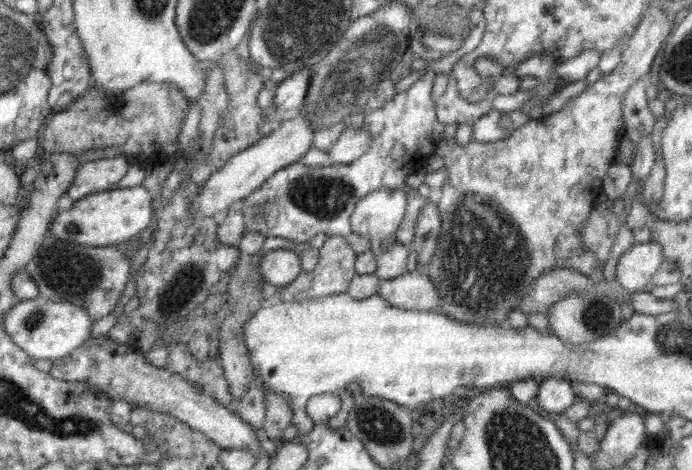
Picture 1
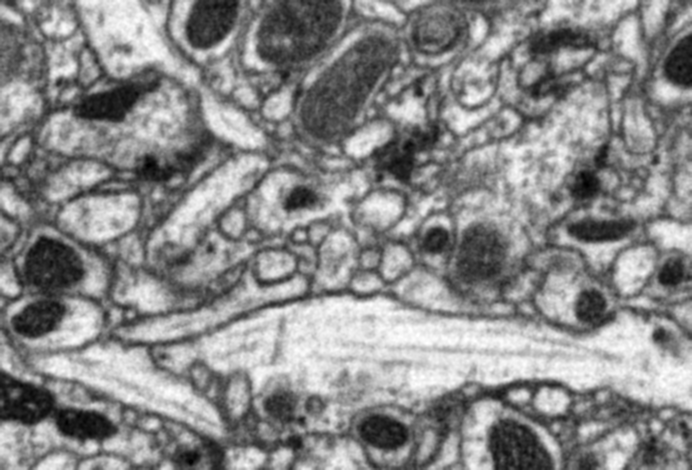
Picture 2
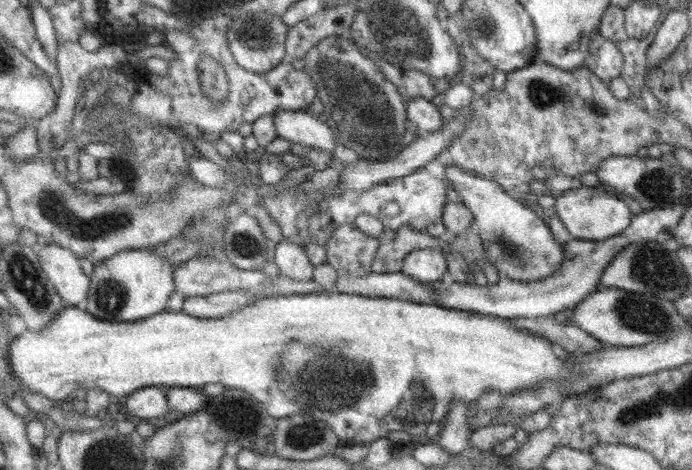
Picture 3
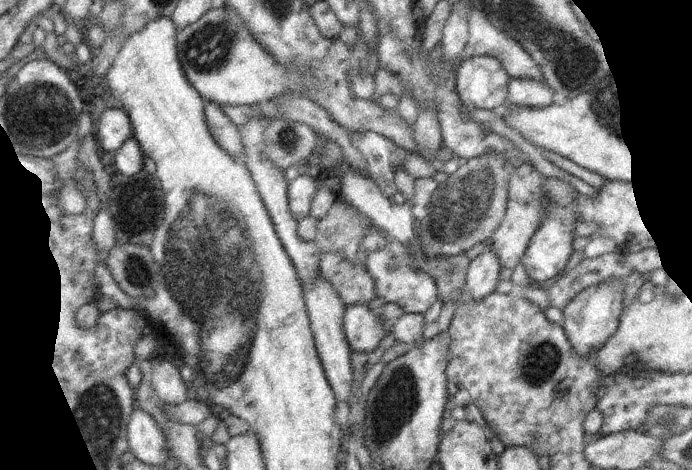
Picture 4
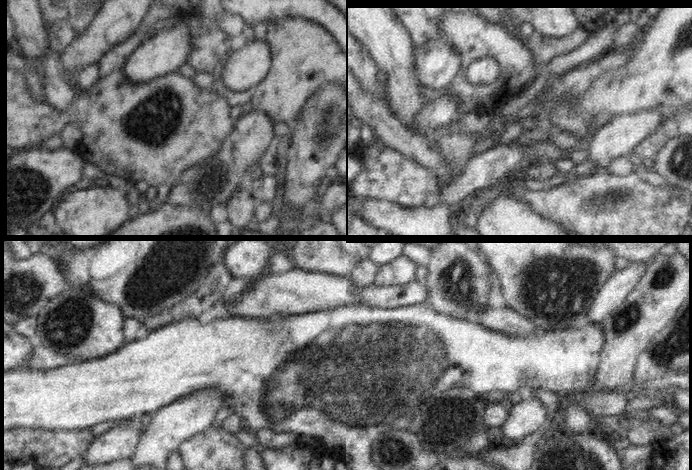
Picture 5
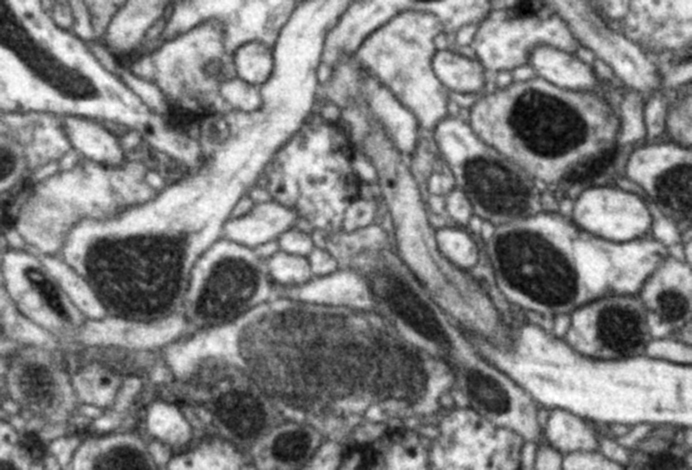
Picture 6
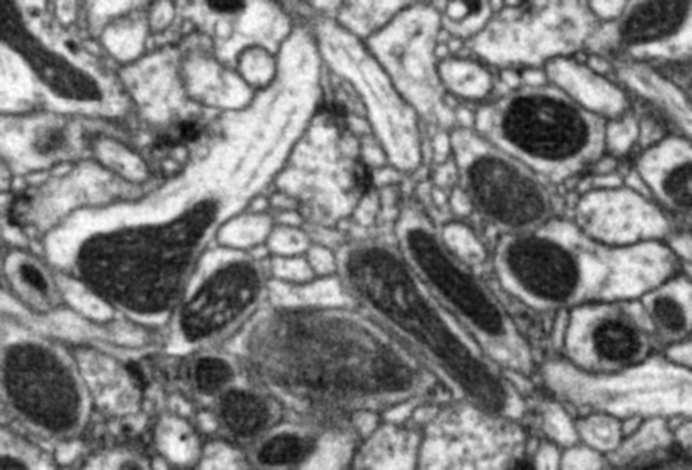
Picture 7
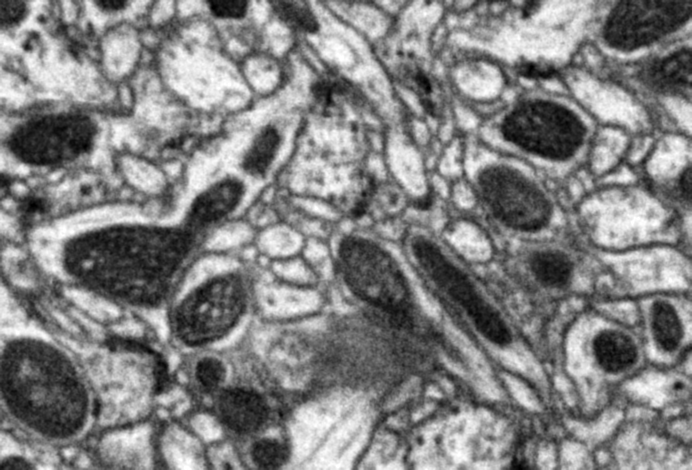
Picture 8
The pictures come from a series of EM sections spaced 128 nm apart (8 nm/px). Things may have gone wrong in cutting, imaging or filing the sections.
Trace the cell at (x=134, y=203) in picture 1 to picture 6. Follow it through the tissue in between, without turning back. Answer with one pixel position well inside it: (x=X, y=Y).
(x=607, y=212)

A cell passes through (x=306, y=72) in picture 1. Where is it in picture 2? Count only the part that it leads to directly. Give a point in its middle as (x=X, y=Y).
(x=275, y=107)

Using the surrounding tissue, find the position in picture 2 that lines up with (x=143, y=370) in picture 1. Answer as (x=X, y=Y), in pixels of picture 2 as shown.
(x=143, y=370)

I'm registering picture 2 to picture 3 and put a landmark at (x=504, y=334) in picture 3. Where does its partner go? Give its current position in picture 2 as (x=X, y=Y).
(x=187, y=334)

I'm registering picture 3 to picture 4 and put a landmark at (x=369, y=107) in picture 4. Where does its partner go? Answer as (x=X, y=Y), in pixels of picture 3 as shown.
(x=238, y=163)

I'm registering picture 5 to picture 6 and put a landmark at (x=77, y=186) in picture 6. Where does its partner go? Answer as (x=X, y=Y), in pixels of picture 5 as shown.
(x=616, y=194)

